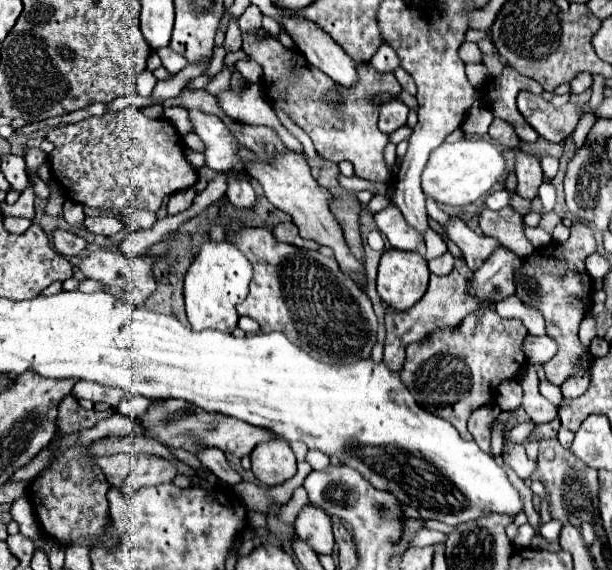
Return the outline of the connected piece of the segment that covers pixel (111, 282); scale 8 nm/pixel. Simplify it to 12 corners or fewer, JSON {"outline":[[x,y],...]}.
{"outline":[[93,250],[81,264],[85,278],[105,284],[123,304],[143,306],[155,290],[151,260]]}

